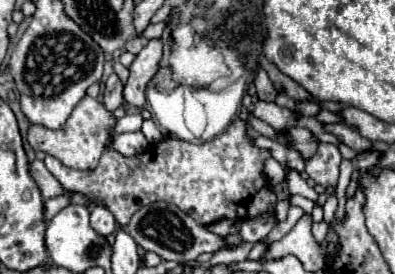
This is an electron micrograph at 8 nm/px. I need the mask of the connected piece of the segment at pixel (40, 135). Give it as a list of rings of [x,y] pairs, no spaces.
[[[85,97],[81,105],[77,105],[77,109],[71,113],[65,129],[51,131],[51,129],[41,129],[39,125],[31,125],[27,139],[35,151],[43,151],[57,157],[65,167],[91,171],[99,165],[101,155],[109,149],[115,125],[117,125],[117,117],[111,111],[107,111],[99,99]]]

